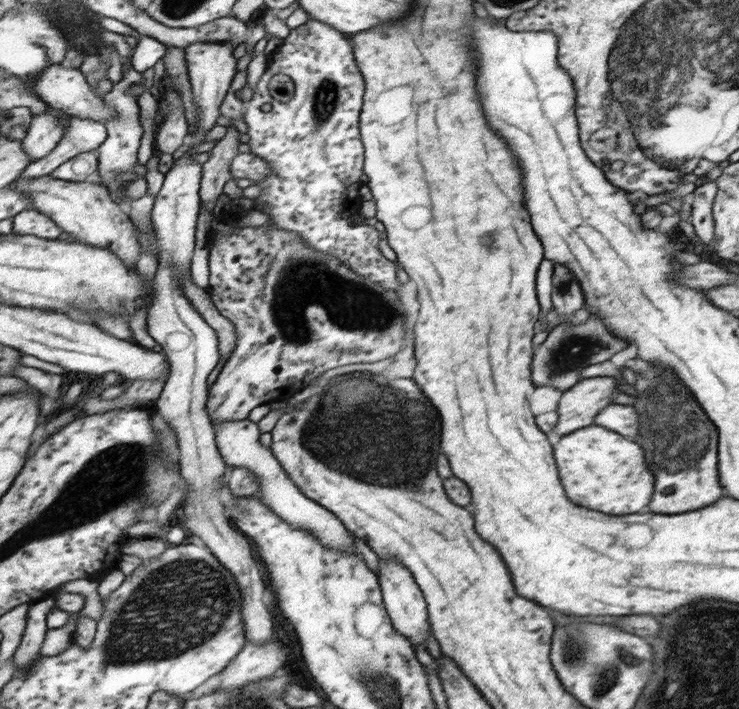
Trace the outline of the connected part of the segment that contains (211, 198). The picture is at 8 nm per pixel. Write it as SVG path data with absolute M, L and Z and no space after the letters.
M228 126L227 135L211 150L212 155L210 159L204 164L204 183L202 187L202 196L204 208L208 209L208 212L213 213L216 210L216 204L220 200L220 196L224 194L224 188L230 180L234 179L232 174L232 161L236 159L236 156L240 155L240 132L233 126Z

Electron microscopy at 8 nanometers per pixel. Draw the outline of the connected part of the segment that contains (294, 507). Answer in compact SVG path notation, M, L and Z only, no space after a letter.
M252 420L235 421L225 423L224 425L216 425L216 434L218 434L219 448L223 454L223 458L232 470L237 468L252 469L258 479L260 479L259 498L264 499L268 503L268 507L272 507L276 513L280 513L282 517L295 528L301 530L309 530L314 537L318 537L328 549L338 549L338 551L352 551L356 553L355 538L348 533L346 526L335 513L330 512L323 505L318 504L315 500L307 495L296 484L296 481L290 476L286 468L280 463L275 456L272 448L266 448L260 442L260 426Z

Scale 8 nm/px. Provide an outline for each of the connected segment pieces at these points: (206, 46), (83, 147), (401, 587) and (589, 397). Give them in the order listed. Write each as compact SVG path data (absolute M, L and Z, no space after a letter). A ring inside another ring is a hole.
M199 43L187 49L187 61L189 72L194 86L194 102L202 110L198 117L198 131L192 134L189 142L194 148L208 142L208 134L218 126L218 120L222 117L222 106L226 101L228 92L231 92L232 84L239 76L236 46L227 43Z
M71 116L70 123L72 123L72 126L70 126L70 130L66 131L60 146L50 156L34 161L34 164L26 169L19 180L48 176L79 154L98 151L108 140L108 127L106 124L98 122L98 120Z
M380 559L379 568L379 582L382 584L384 604L386 604L388 616L391 617L396 631L408 637L408 640L412 640L412 644L422 643L426 647L426 636L428 636L430 626L428 626L425 596L422 596L420 585L412 577L412 571L394 559Z
M594 377L591 379L582 379L572 386L567 392L562 394L556 410L558 414L558 423L554 429L554 433L558 436L566 436L578 428L586 428L595 425L595 418L607 408L610 404L614 404L611 395L616 389L615 378L612 377Z

